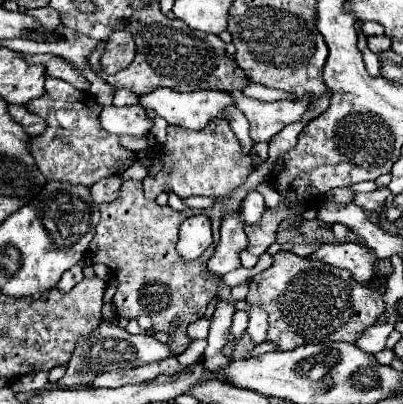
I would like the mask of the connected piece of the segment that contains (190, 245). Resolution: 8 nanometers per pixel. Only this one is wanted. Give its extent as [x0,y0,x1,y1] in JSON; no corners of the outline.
[178,216,212,260]

